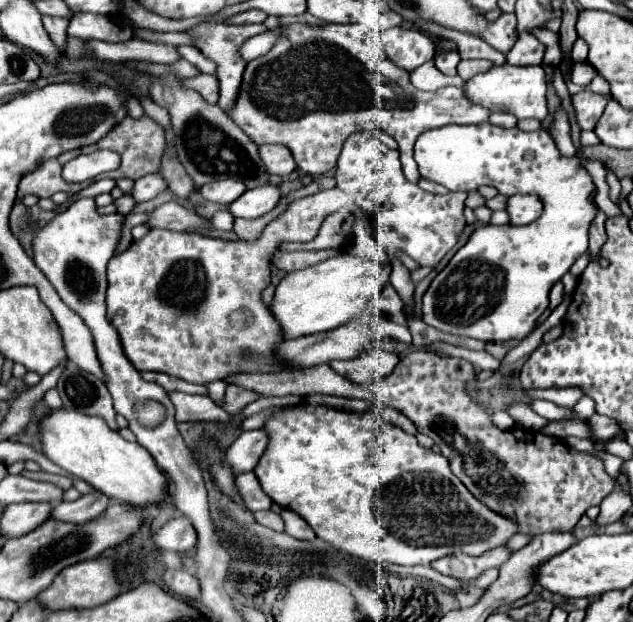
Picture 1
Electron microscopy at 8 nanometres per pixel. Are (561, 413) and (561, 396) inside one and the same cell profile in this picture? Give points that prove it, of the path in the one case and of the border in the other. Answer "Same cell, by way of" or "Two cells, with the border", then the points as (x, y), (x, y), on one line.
Two cells, with the border (533, 400), (549, 400), (550, 402), (554, 402), (554, 404), (557, 404), (558, 406), (573, 407)

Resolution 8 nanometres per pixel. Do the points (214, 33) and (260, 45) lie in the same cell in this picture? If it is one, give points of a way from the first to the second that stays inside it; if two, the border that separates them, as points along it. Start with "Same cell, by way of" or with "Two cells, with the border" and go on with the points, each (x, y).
Two cells, with the border (247, 62), (239, 53), (240, 48), (244, 45), (245, 41), (267, 32), (267, 29)

